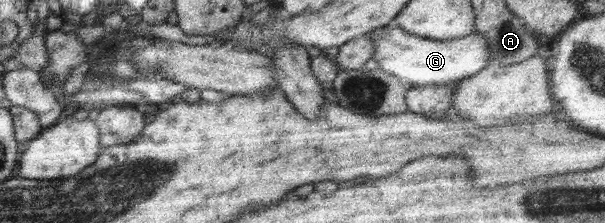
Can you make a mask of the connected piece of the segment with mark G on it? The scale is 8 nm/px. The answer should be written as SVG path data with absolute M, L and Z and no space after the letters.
M389 24L379 27L371 35L374 42L372 59L379 68L399 78L409 87L455 83L491 65L488 42L476 32L461 38L434 41L406 33L402 28Z

